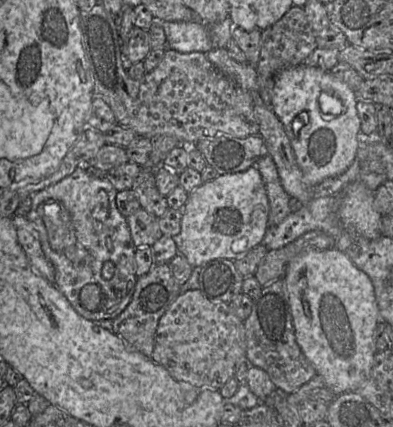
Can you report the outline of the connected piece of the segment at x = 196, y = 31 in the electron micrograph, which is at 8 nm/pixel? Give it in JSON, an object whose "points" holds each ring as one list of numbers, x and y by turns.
{"points":[[200,20,161,22,167,49,180,53,207,53,213,49,208,29]]}

